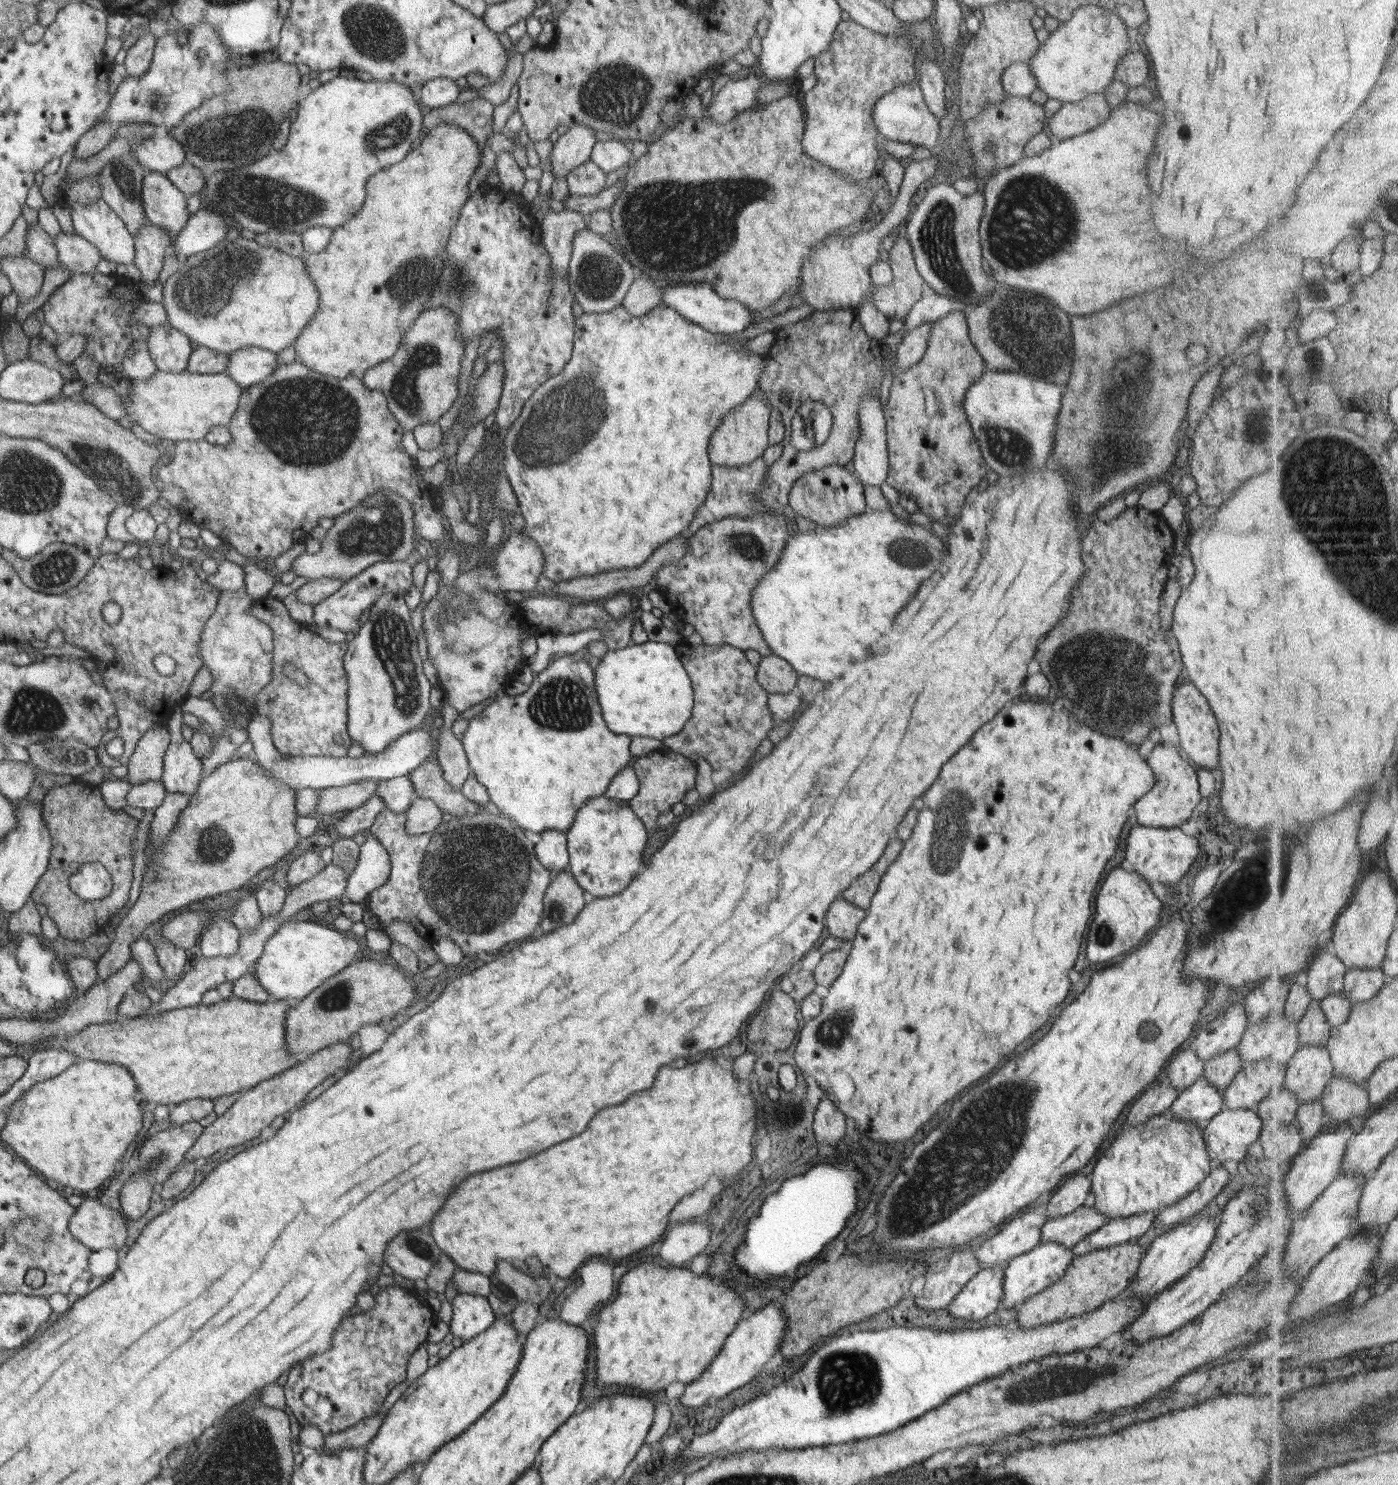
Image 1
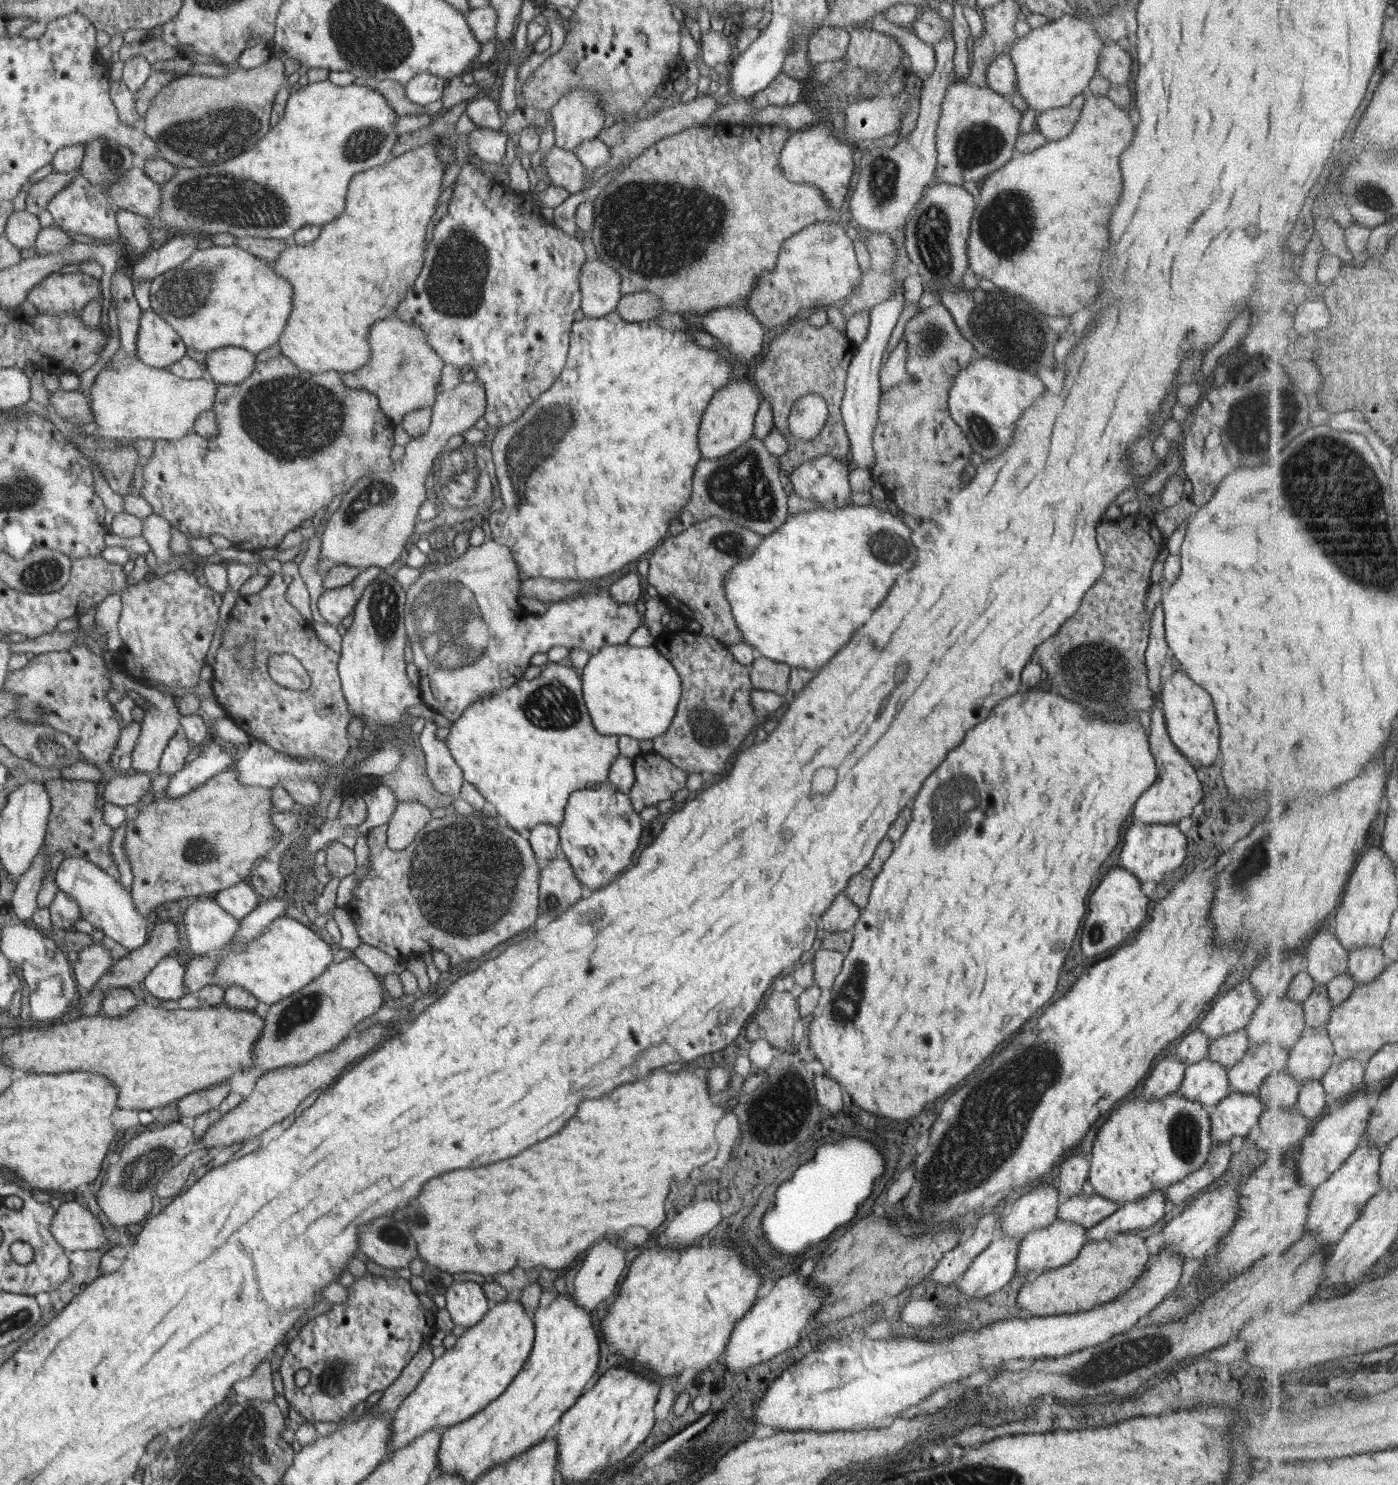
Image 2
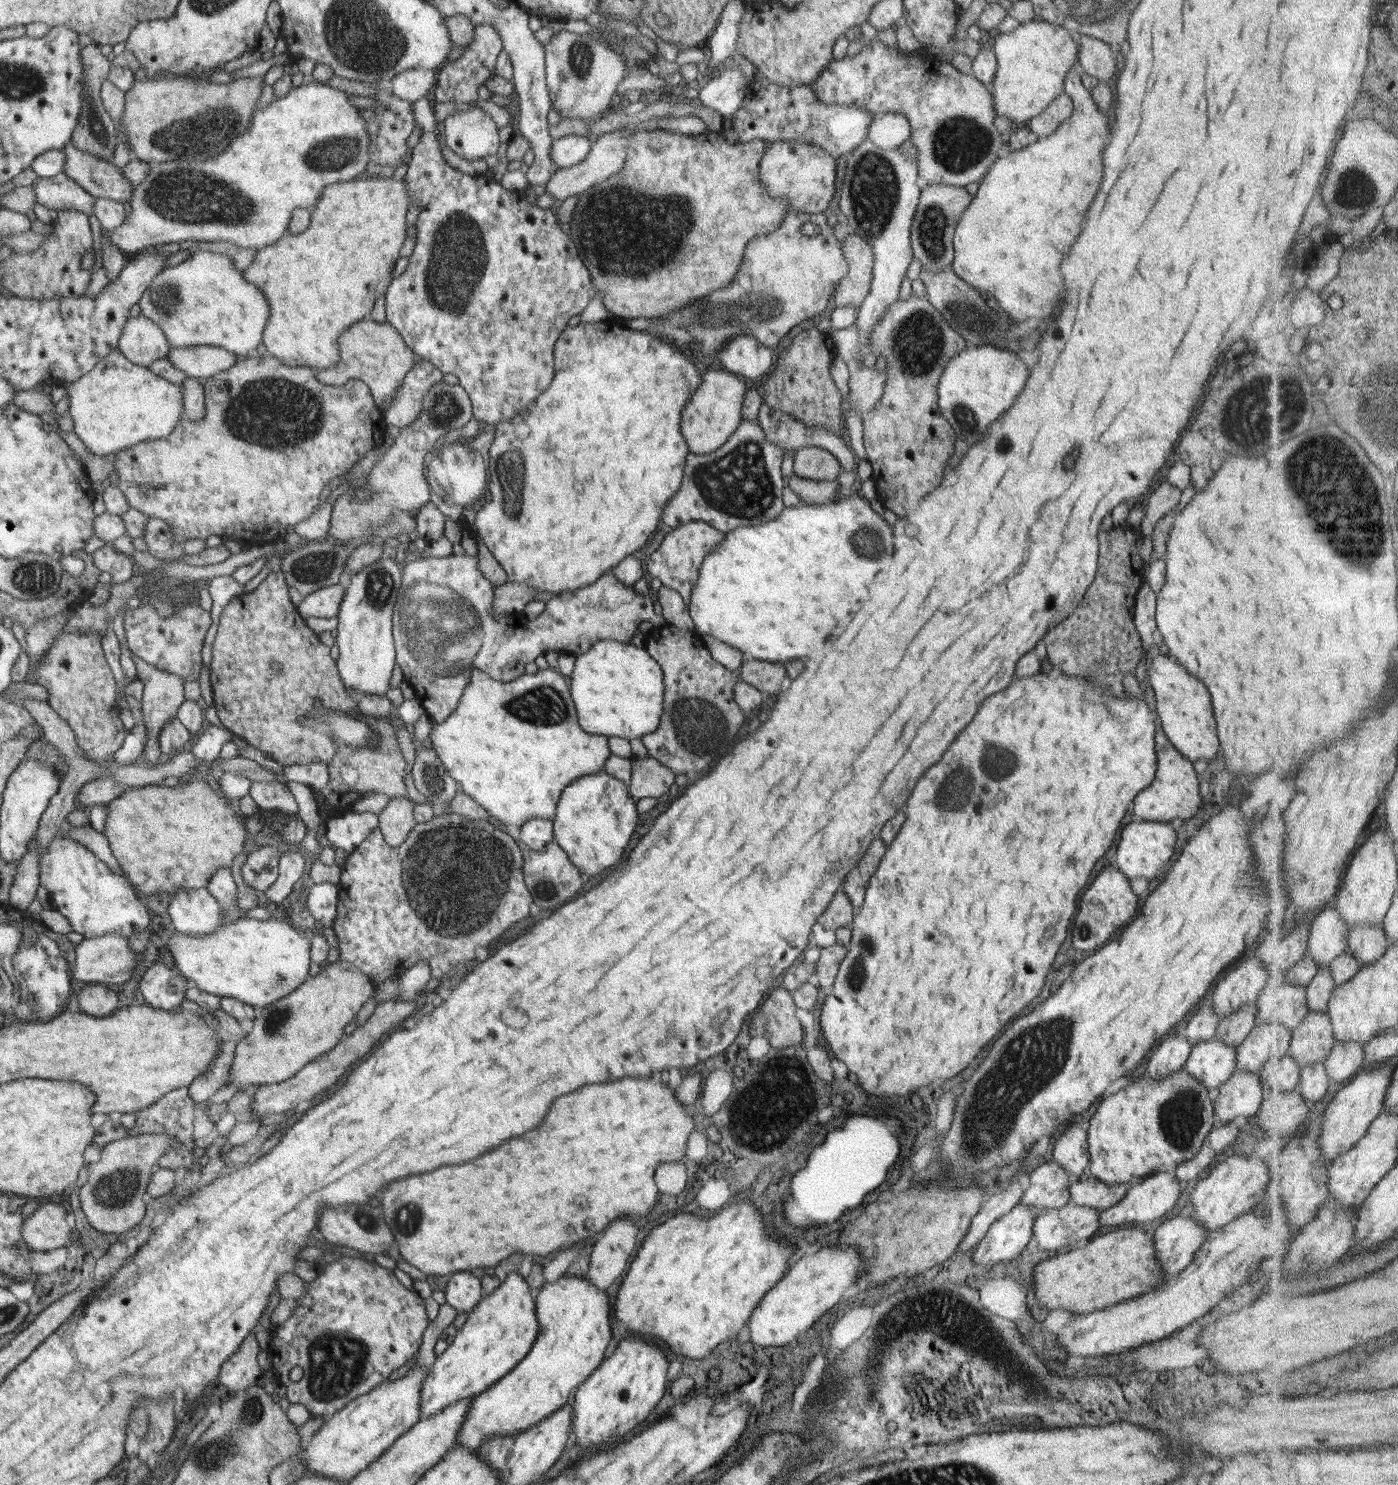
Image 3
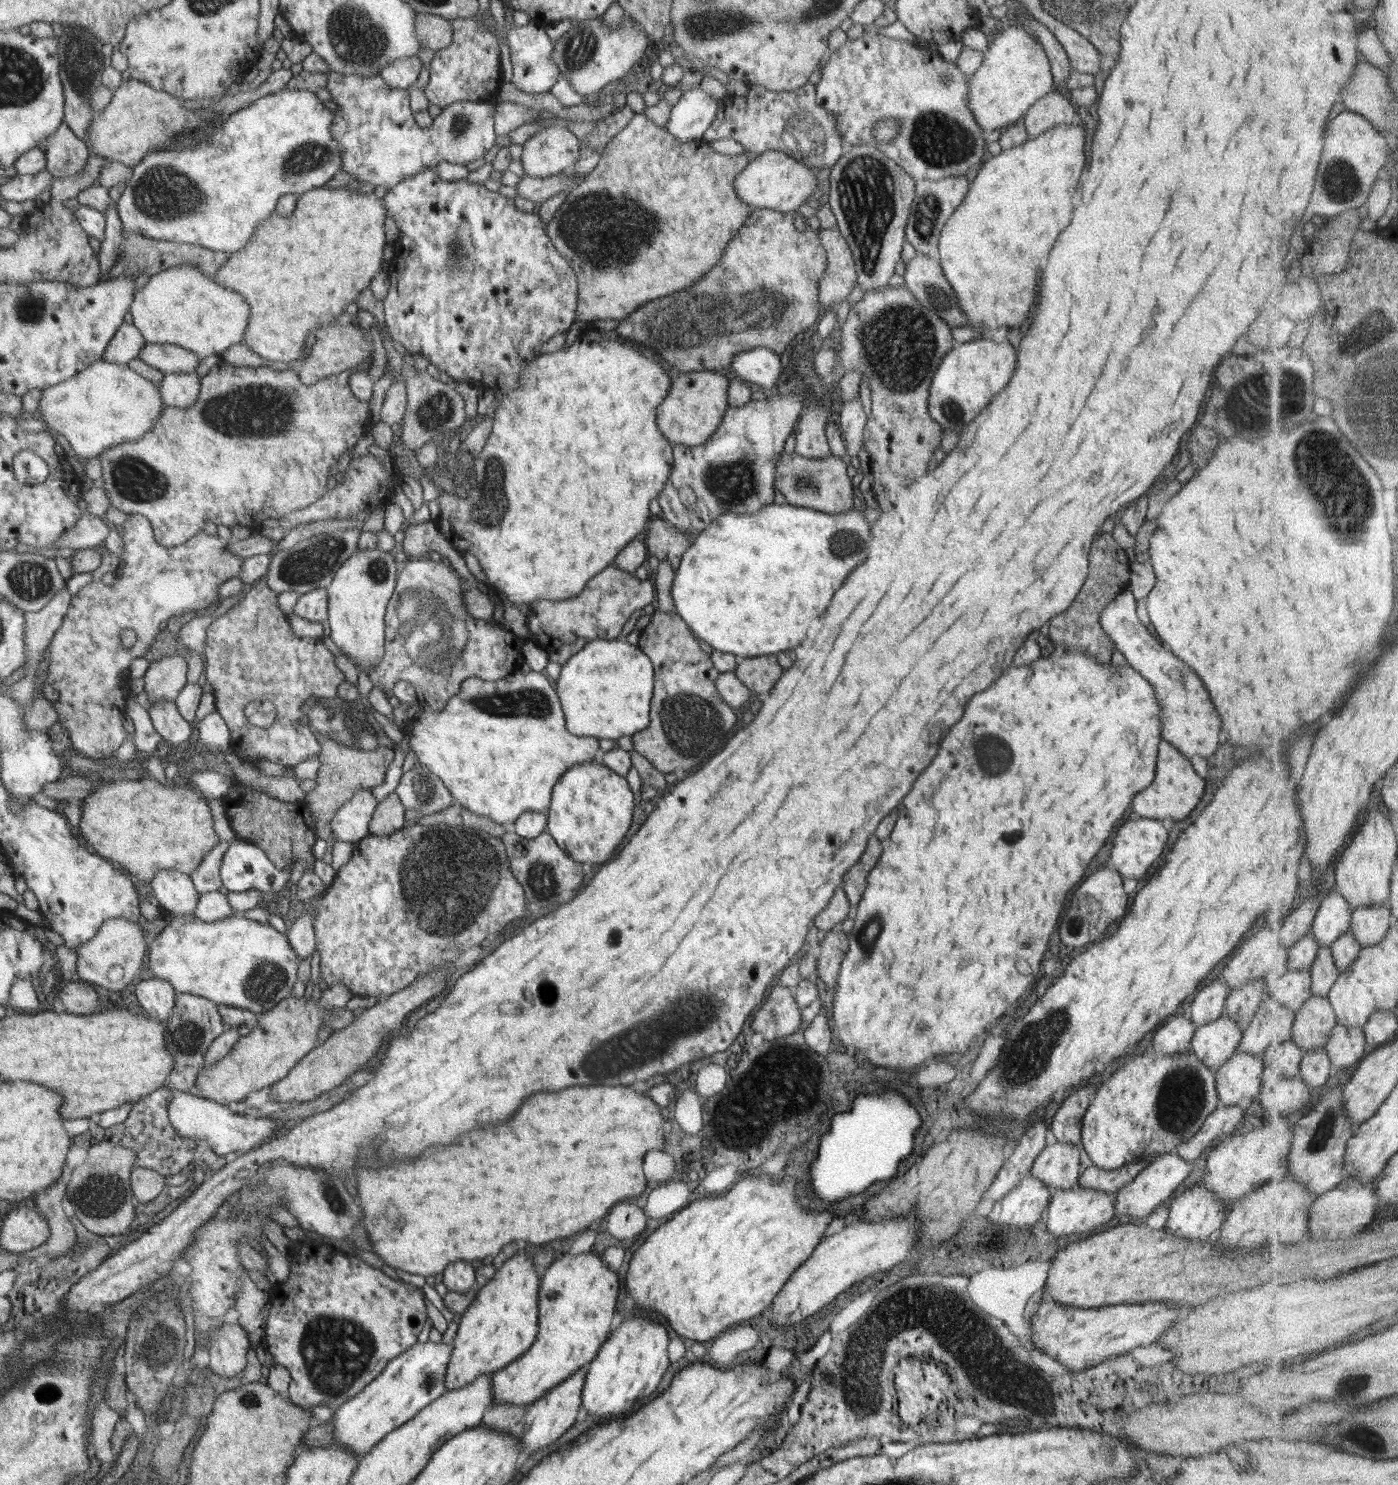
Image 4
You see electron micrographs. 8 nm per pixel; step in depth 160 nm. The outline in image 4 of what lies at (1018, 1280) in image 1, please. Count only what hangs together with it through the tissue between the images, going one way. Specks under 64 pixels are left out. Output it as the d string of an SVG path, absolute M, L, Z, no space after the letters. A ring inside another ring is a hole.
M1079 1186L1068 1189L1068 1191L1054 1191L1048 1205L1048 1218L1046 1218L1044 1229L1047 1229L1055 1237L1090 1232L1092 1228L1096 1228L1100 1224L1105 1225L1116 1216L1115 1200L1115 1195L1109 1192L1084 1189Z

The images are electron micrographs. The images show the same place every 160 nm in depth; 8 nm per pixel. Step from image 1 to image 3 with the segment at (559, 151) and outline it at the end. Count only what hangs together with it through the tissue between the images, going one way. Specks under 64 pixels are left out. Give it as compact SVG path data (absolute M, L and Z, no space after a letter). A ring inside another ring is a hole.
M593 30L556 33L545 45L545 65L547 87L551 94L552 106L564 118L581 118L586 121L600 119L616 98L616 86L625 77L625 60L609 45L606 45Z

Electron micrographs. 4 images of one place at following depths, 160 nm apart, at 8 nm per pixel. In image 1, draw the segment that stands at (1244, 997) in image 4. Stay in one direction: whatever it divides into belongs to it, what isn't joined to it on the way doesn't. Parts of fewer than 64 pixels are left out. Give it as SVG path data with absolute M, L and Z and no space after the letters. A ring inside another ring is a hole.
M1237 1047L1231 1048L1224 1054L1219 1054L1204 1062L1203 1077L1209 1084L1215 1086L1218 1090L1224 1091L1231 1085L1243 1063Z

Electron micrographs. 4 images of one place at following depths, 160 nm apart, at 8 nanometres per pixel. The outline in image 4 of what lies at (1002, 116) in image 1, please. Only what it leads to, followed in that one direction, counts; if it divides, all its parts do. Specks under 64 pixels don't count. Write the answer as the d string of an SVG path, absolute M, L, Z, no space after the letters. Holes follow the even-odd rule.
M872 27L868 31L864 31L864 34L858 39L848 39L842 48L830 53L827 64L820 68L820 81L816 84L816 97L817 103L831 112L835 116L835 127L839 132L839 135L843 138L843 142L853 144L854 146L860 145L876 145L881 151L884 151L886 158L890 158L897 162L898 166L902 167L904 172L913 180L930 180L938 181L940 178L946 178L948 176L966 176L970 168L981 167L986 159L989 157L987 152L986 134L983 128L977 123L972 111L968 108L968 76L966 76L954 63L944 61L940 54L936 52L934 48L918 48L917 45L904 41L902 39L893 39L891 37L879 34ZM943 76L949 78L947 83L943 79ZM891 118L898 121L901 124L901 131L895 138L891 138L889 142L877 142L875 136L873 136L873 128L878 121L882 119Z

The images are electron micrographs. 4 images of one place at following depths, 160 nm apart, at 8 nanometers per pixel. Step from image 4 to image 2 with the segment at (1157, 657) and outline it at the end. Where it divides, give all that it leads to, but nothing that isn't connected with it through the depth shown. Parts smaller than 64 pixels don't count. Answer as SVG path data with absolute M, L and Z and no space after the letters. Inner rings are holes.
M1174 671L1171 678L1166 680L1161 687L1161 704L1166 726L1174 746L1178 746L1180 754L1190 760L1196 760L1208 767L1218 756L1218 722L1212 706L1210 694L1196 686L1188 676L1182 672Z

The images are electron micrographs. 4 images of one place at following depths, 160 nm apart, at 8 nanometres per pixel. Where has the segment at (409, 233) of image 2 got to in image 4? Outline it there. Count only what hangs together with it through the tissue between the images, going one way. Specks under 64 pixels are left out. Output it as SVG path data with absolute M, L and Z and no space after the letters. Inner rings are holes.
M320 187L302 194L298 198L299 201L296 201L297 205L292 216L283 218L275 212L270 219L262 221L260 227L254 231L252 241L249 240L249 244L238 252L232 252L223 268L212 275L217 283L220 283L224 288L236 291L236 294L240 294L251 306L251 318L249 318L249 326L244 332L242 343L249 346L256 354L266 358L266 360L273 360L274 362L289 363L292 360L304 358L312 341L311 338L317 330L327 324L333 324L336 318L346 311L346 306L356 302L358 295L370 286L372 278L380 272L380 264L382 264L385 254L386 230L384 230L384 220L386 220L387 204L384 203L383 199L377 198L376 194L361 194L348 189L332 190L332 188Z

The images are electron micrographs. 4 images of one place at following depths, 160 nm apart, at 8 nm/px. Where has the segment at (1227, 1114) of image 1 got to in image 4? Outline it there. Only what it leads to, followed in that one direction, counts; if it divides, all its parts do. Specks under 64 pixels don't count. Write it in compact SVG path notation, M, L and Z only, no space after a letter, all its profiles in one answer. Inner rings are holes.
M1236 1050L1214 1072L1219 1103L1241 1105L1245 1098L1258 1096L1266 1073L1262 1057Z

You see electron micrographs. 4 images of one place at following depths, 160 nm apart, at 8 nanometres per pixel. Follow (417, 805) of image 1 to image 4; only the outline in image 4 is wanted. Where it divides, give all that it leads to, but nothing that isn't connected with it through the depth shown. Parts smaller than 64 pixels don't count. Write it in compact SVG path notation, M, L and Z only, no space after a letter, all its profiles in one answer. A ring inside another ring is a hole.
M393 791L378 803L369 822L369 832L372 835L388 836L404 826L405 806L401 798Z

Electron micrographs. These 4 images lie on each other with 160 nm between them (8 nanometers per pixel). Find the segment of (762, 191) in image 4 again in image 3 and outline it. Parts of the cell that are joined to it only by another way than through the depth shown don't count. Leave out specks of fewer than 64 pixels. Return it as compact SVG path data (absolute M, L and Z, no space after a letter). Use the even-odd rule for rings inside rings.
M795 139L776 141L768 145L760 160L760 184L770 198L784 198L791 210L819 214L828 210L836 190L836 157L827 150Z

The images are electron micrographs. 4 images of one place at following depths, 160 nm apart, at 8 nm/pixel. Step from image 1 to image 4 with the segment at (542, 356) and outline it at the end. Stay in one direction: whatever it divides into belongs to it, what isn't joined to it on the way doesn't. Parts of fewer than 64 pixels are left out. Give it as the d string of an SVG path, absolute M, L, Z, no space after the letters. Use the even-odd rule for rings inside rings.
M436 169L422 170L414 177L406 177L390 189L383 198L387 204L388 217L393 218L399 237L396 241L397 249L394 251L392 265L388 268L390 288L388 296L383 301L385 312L385 323L391 338L403 344L413 356L422 355L428 359L429 364L434 364L443 371L450 381L470 382L478 389L495 391L496 402L506 391L512 392L519 386L519 378L523 368L536 360L541 354L541 348L558 333L568 331L575 321L578 301L578 279L574 269L568 261L560 254L554 246L551 238L546 234L545 224L540 220L538 212L522 212L514 205L514 199L505 198L497 192L490 192L484 185L472 184L463 179L456 182L446 182L438 176Z

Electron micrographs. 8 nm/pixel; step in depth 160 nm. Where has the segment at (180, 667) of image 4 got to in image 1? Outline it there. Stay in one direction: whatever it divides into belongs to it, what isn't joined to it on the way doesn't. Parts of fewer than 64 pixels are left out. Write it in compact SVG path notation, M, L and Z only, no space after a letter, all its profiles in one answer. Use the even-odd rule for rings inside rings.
M155 726L144 733L127 765L126 779L132 785L144 785L146 780L163 778L170 733L165 726Z

